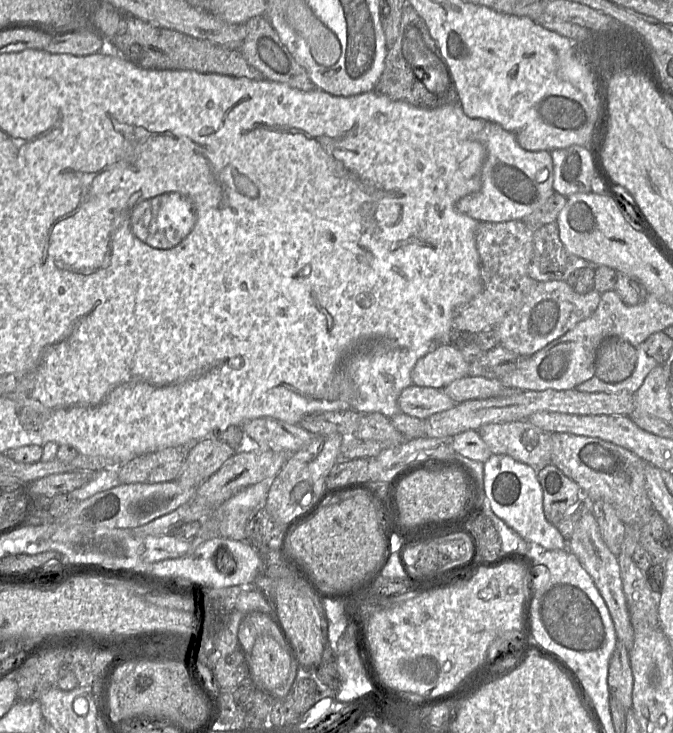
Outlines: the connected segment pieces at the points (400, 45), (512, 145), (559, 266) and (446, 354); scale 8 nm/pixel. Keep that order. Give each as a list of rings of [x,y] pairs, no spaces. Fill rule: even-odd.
[[[404,3],[399,34],[394,44],[388,48],[385,68],[374,91],[391,100],[421,108],[460,105],[457,90],[452,82],[452,73],[440,49],[431,37],[424,20],[408,3]]]
[[[486,122],[480,133],[480,141],[486,148],[486,158],[481,169],[481,188],[456,203],[459,212],[478,222],[522,221],[555,192],[550,151],[525,150],[518,144],[514,133],[494,122]]]
[[[556,222],[546,224],[533,231],[533,245],[534,251],[528,266],[528,275],[536,281],[567,281],[568,277],[577,269],[585,267],[593,267],[595,269],[595,267],[600,266],[567,252],[560,240]]]
[[[453,344],[434,347],[417,361],[411,373],[414,385],[437,389],[465,376],[469,376],[469,363]]]

